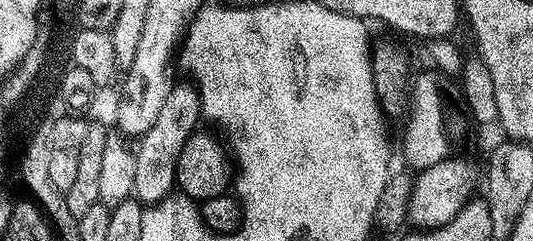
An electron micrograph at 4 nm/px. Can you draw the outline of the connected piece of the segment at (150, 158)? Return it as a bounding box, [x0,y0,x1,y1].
[132,84,201,206]

